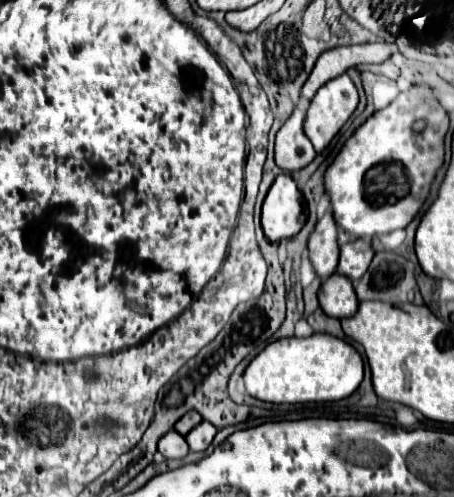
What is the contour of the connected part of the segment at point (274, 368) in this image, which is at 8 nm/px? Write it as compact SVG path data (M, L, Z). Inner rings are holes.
M312 334L308 338L280 338L268 344L246 368L244 384L252 398L272 404L332 402L348 398L364 378L364 362L354 346L332 336Z

